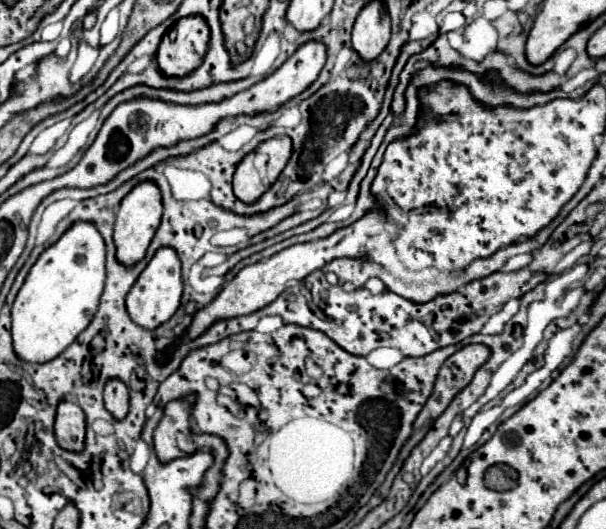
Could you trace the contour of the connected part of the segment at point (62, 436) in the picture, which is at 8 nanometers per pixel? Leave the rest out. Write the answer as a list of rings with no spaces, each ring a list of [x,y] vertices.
[[[60,401],[56,411],[54,433],[56,441],[62,449],[68,451],[82,451],[84,447],[84,433],[86,433],[86,419],[80,405],[70,401]]]

